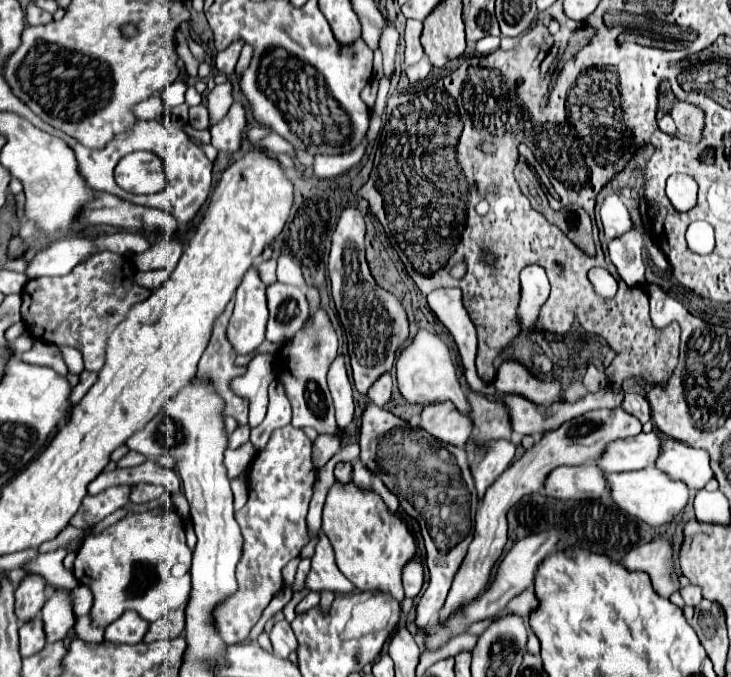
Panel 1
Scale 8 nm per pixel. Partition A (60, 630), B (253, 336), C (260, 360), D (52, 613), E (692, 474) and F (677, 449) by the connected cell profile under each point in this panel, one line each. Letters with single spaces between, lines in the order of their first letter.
A D
B
C
E F

